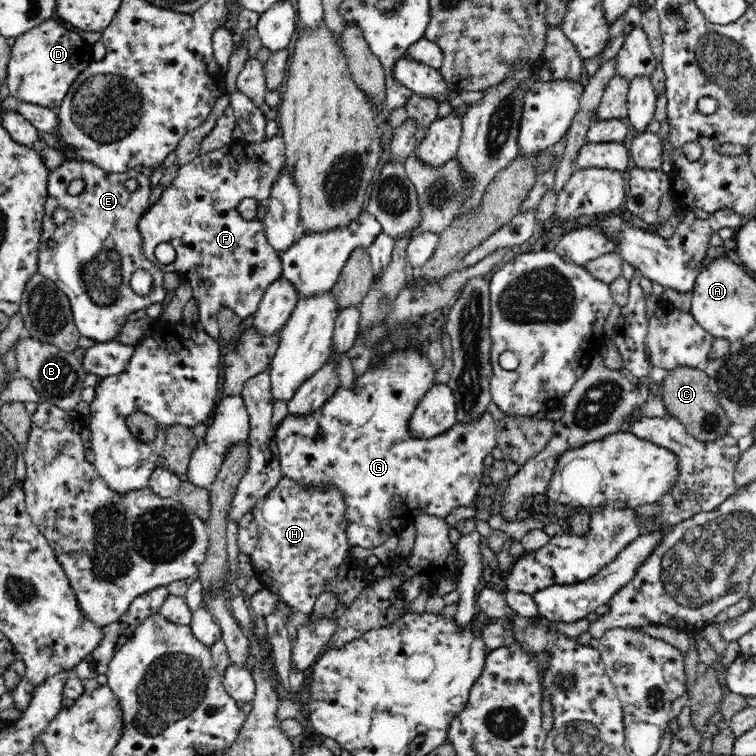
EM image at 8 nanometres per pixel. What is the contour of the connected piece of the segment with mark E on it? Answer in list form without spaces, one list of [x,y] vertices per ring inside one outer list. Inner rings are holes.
[[[76,160],[64,161],[47,176],[47,197],[45,211],[40,227],[38,245],[38,272],[49,279],[68,297],[76,328],[82,336],[92,338],[94,342],[114,341],[124,323],[132,317],[136,310],[145,309],[153,302],[161,302],[167,292],[164,287],[162,269],[153,264],[143,252],[143,240],[137,229],[138,220],[150,206],[152,183],[150,174],[139,168],[120,173],[104,172],[89,162]],[[74,180],[84,182],[82,192],[72,195],[68,188]],[[128,180],[136,180],[138,187],[130,191],[126,187]],[[56,208],[68,210],[69,219],[62,226],[52,223],[52,212]],[[144,269],[153,278],[152,290],[148,296],[138,296],[131,287],[130,279],[135,270]]]

